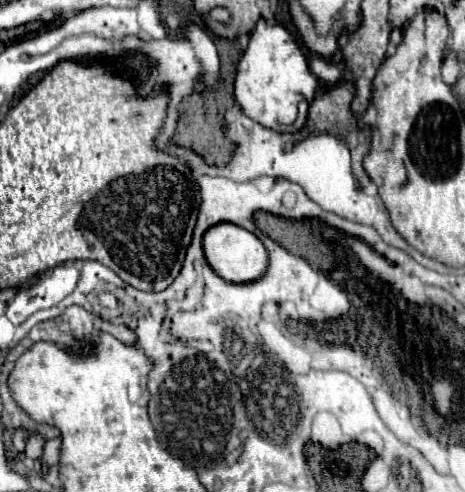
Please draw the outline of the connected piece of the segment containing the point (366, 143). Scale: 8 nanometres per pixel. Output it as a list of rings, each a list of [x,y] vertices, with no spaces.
[[[346,81],[342,85],[334,85],[322,97],[316,97],[312,101],[312,105],[310,105],[306,127],[308,127],[310,135],[314,135],[314,133],[332,133],[332,135],[336,135],[336,137],[340,137],[342,141],[348,143],[348,147],[352,149],[352,171],[354,171],[356,179],[360,181],[360,187],[364,187],[364,185],[370,183],[370,177],[362,167],[362,159],[364,159],[364,155],[368,153],[368,147],[370,147],[370,137],[368,137],[368,131],[358,127],[356,117],[354,117],[354,113],[350,109],[354,93],[356,93],[356,85],[352,81]]]

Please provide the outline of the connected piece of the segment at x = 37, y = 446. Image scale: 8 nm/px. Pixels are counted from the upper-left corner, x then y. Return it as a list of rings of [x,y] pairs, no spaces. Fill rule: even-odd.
[[[33,434],[27,441],[24,454],[31,460],[40,459],[43,453],[45,439],[38,435]]]

